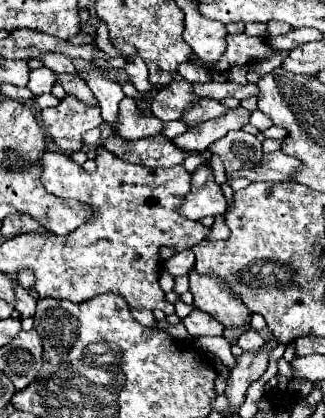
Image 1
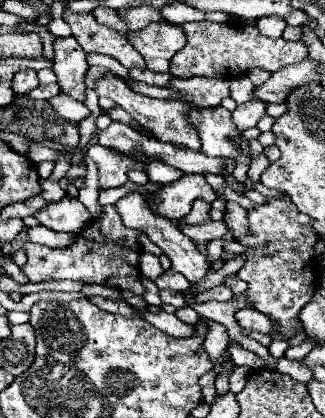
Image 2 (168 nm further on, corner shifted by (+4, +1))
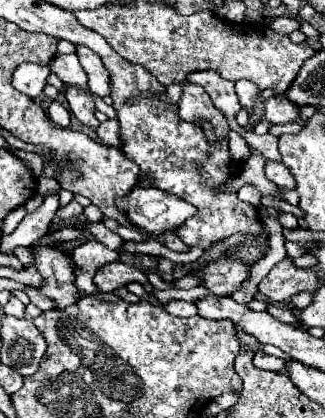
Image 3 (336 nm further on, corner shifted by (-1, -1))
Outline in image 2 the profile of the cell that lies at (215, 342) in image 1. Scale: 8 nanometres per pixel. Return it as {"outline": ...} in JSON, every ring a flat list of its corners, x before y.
{"outline":[[133,308,143,320,147,320,149,324,153,324,155,328,171,334,171,336,193,336,193,328,189,324,183,324,175,314,167,314,167,312,149,312,149,310,137,310]]}

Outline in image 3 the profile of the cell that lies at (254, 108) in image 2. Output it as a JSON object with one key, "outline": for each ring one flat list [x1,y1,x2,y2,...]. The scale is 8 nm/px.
{"outline":[[274,96,264,102,264,114,260,116,262,122,270,124,284,124,298,120,298,106,294,106,286,96]]}

